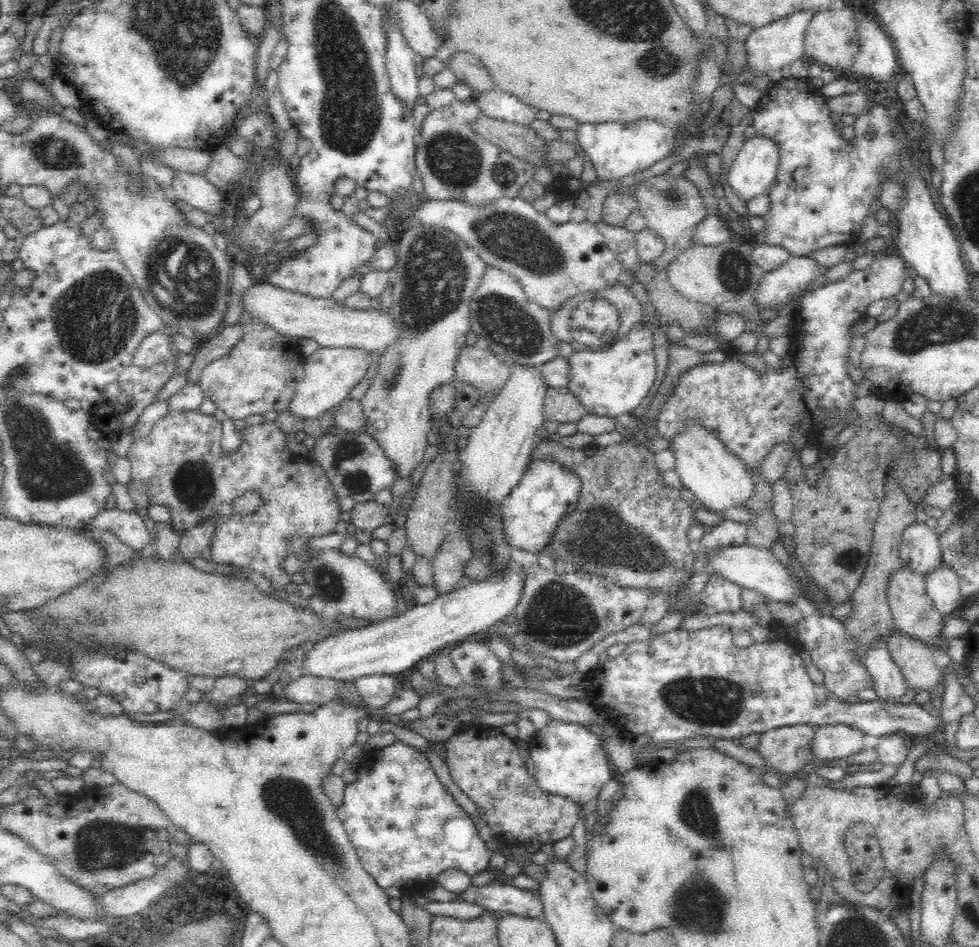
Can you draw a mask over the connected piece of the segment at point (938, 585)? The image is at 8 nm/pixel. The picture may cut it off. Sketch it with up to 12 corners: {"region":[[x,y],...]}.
{"region":[[943,562],[925,589],[943,615],[960,606],[958,575]]}

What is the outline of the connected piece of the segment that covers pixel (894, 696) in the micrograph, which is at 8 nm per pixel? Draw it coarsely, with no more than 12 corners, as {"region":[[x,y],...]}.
{"region":[[885,640],[866,650],[864,665],[878,700],[901,704],[910,687]]}

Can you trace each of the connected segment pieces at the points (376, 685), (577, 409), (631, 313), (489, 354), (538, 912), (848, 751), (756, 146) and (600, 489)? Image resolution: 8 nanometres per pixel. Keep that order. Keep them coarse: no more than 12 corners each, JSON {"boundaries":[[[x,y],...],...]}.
{"boundaries":[[[360,676],[354,687],[372,709],[388,705],[399,689],[394,676]],[[549,387],[545,418],[577,423],[590,414],[568,387]],[[625,285],[593,293],[616,306],[624,337],[644,316],[642,304]],[[466,345],[455,381],[496,394],[512,367],[496,353]],[[491,882],[456,901],[483,910],[542,918],[540,891]],[[844,724],[814,728],[812,760],[858,754],[865,734]],[[748,139],[726,181],[740,199],[768,193],[780,147]],[[536,442],[582,483],[547,542],[616,586],[687,594],[694,508],[654,452]]]}

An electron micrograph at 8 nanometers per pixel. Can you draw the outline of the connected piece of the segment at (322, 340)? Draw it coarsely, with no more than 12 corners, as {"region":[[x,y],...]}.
{"region":[[262,280],[243,294],[250,320],[320,347],[382,353],[400,336],[391,311]]}

